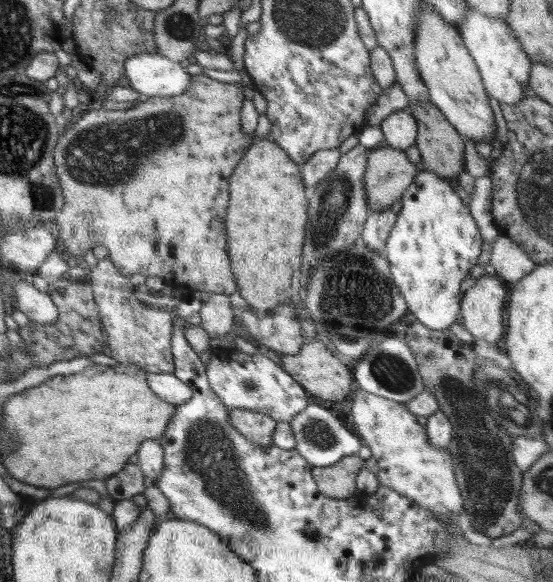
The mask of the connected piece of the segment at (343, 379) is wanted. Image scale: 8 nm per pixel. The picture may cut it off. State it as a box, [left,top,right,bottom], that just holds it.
[279,340,353,402]

